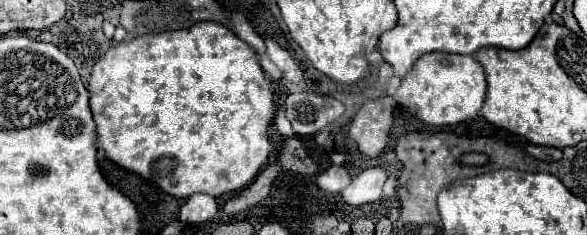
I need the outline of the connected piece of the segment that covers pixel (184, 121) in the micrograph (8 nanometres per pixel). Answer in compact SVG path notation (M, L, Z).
M197 22L191 28L183 28L183 30L175 30L175 32L163 32L163 34L143 34L137 36L129 42L121 42L115 44L107 50L105 56L101 56L93 70L91 70L91 78L89 78L89 92L91 92L91 110L93 110L93 118L97 122L97 144L99 148L105 150L107 158L111 158L115 164L147 178L153 180L157 186L161 186L163 192L173 194L177 198L189 198L193 192L203 192L209 194L213 198L219 198L223 194L229 192L237 192L247 188L261 172L261 168L267 164L269 158L269 128L273 126L275 120L275 92L273 92L273 80L269 80L259 64L257 52L255 48L251 48L247 42L243 42L241 38L237 38L235 32L231 32L227 26L219 24L219 22Z

